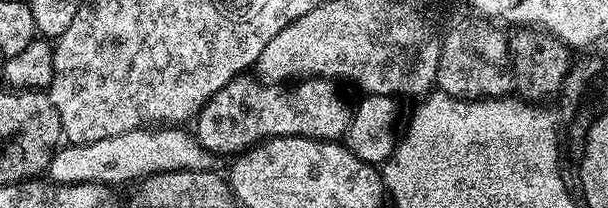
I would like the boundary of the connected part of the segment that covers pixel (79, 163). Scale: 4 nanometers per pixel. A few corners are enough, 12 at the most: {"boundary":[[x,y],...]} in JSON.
{"boundary":[[186,128],[63,145],[49,181],[134,182],[215,169]]}

